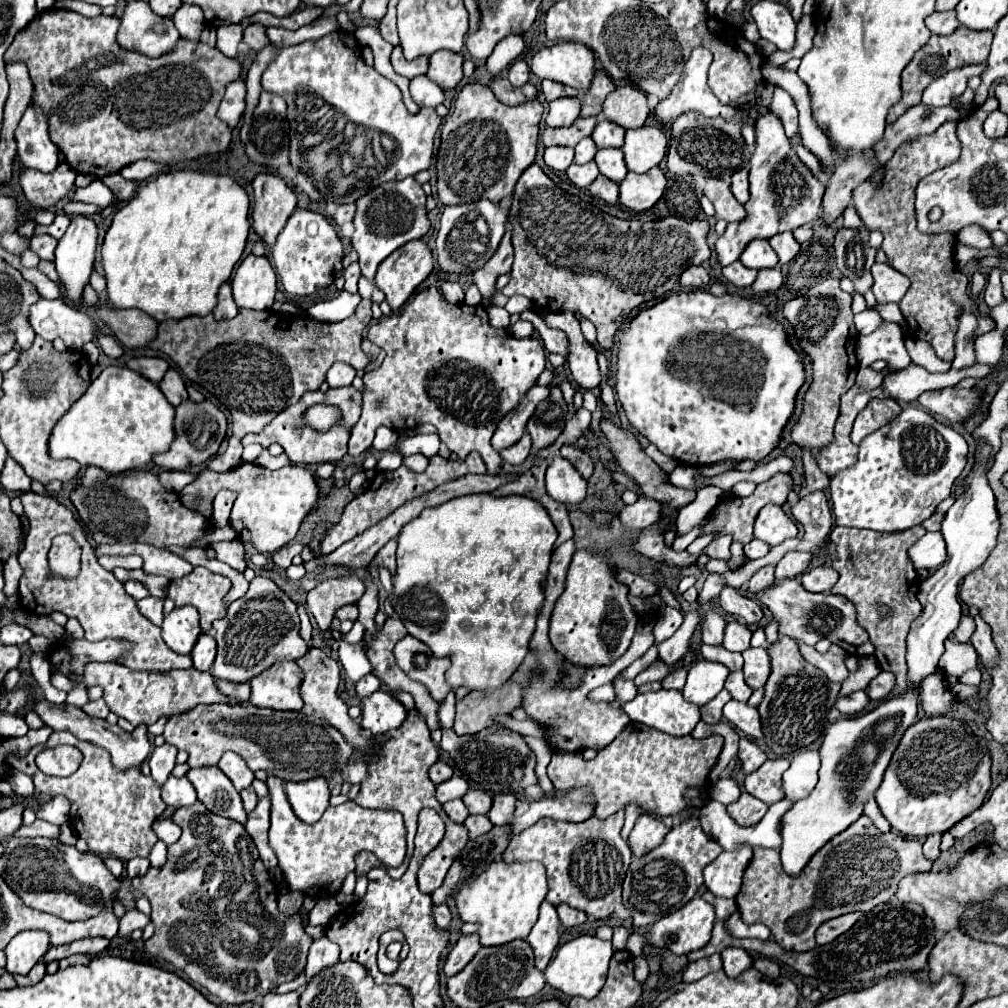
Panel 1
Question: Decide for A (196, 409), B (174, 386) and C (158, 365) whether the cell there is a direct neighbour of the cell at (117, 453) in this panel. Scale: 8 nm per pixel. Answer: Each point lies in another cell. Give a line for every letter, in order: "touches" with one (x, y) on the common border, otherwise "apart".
A: touches (172, 442)
B: touches (165, 395)
C: touches (141, 374)

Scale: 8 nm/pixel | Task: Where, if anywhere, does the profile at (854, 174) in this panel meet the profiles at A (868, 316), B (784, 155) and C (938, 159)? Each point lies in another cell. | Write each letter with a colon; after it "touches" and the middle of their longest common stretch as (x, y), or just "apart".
A: apart
B: touches (822, 204)
C: touches (855, 189)

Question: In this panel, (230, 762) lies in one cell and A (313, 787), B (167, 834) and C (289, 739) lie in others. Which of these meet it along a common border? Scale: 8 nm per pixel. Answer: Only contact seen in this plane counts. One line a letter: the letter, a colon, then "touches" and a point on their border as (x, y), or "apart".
A: apart
B: apart
C: touches (237, 754)

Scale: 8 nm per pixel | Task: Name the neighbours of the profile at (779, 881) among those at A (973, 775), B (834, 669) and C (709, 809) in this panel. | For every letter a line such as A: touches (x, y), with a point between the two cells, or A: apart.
A: touches (905, 835)
B: apart
C: touches (766, 848)

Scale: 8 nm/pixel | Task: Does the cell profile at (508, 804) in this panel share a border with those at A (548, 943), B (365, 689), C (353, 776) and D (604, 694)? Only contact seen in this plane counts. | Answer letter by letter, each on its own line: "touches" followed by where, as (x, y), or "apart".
A: apart
B: apart
C: apart
D: apart

